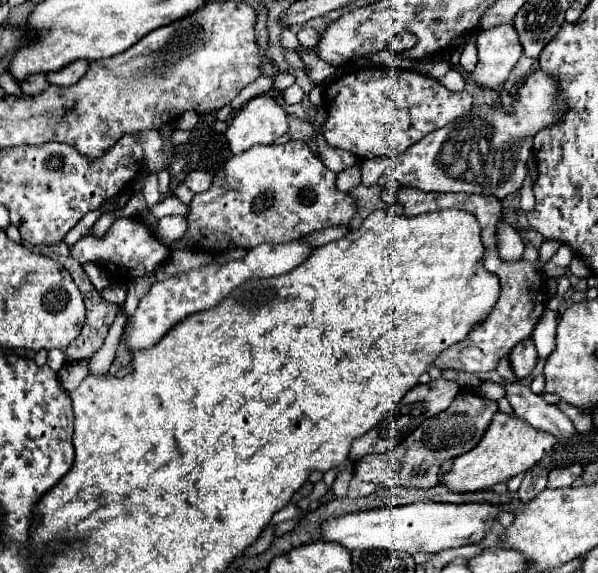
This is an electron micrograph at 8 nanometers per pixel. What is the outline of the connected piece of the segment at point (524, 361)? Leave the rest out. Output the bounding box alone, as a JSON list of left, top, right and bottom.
[509,339,537,379]

